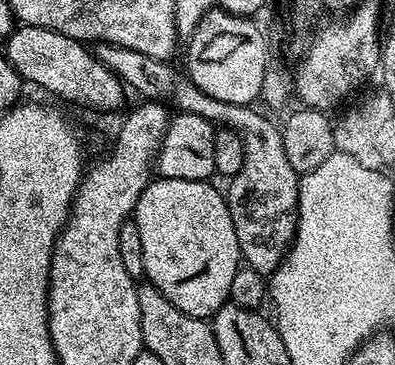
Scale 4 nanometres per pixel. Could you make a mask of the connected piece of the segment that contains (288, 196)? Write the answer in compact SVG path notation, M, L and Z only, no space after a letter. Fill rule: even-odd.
M106 42L96 43L95 53L100 62L115 72L132 93L134 90L142 94L142 99L168 104L182 114L203 116L218 127L236 132L243 144L244 160L243 168L230 177L229 188L225 190L231 224L234 225L235 238L244 263L260 274L272 275L288 254L297 234L298 188L301 179L288 163L281 126L257 112L257 108L252 105L227 104L223 100L215 100L215 96L207 96L203 88L190 80L188 73L182 69L176 70L172 61Z

